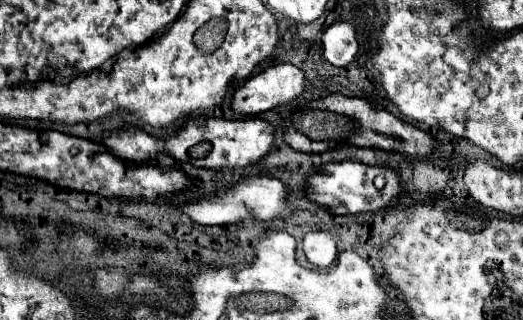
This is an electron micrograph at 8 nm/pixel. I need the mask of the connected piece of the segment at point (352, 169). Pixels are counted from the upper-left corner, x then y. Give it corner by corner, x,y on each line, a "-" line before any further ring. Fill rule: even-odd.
331,162
323,166
323,170
317,170
311,174
311,182
307,184
307,196
329,208
333,214
363,214
363,212
379,212
383,208
389,208
393,200
397,200
401,194
401,180
399,174
391,168
381,166
367,166
361,162
-
377,174
383,174
387,178
387,184
383,190
377,190
373,186
373,178

